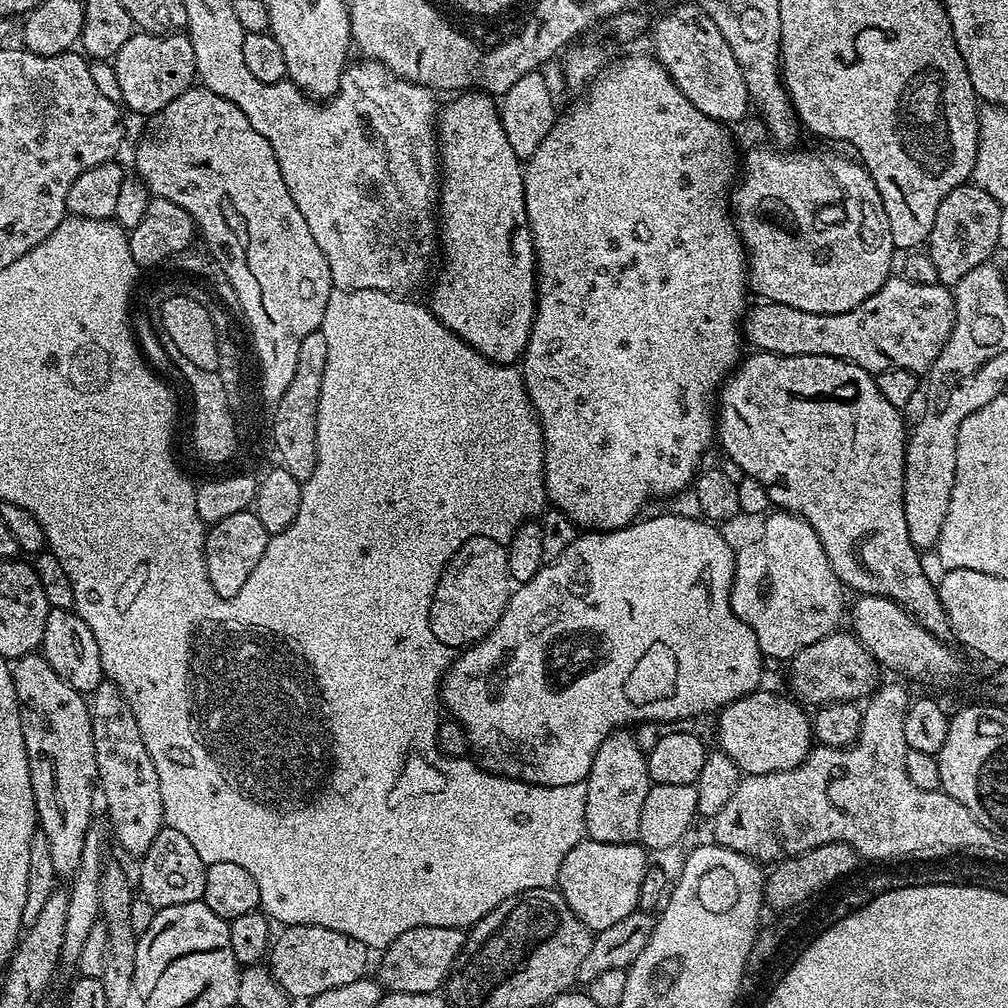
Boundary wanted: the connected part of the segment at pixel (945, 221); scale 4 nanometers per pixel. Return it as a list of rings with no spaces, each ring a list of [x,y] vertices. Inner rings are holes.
[[[969,182],[950,190],[946,198],[938,206],[938,214],[934,214],[934,226],[930,230],[926,241],[928,260],[936,271],[935,279],[945,286],[954,286],[974,266],[989,261],[996,243],[1000,240],[1000,227],[1004,224],[1005,209],[986,190],[982,190]]]

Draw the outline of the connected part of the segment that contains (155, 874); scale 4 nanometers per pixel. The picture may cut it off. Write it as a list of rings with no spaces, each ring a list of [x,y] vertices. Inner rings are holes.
[[[165,826],[158,834],[158,838],[150,842],[150,850],[146,850],[139,864],[139,895],[157,910],[204,899],[207,867],[202,858],[198,858],[198,850],[194,850],[194,845],[184,835],[178,834],[178,830]]]

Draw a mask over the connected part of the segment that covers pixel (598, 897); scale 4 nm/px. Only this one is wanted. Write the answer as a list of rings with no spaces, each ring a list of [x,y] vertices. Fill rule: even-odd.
[[[585,838],[562,858],[558,891],[586,927],[593,933],[601,932],[637,911],[642,878],[650,867],[648,859],[649,853],[639,843],[611,844]]]

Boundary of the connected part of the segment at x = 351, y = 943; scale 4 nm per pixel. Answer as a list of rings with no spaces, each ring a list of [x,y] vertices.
[[[290,924],[275,937],[270,949],[272,977],[293,1001],[311,1001],[312,997],[331,990],[333,986],[346,986],[349,982],[365,979],[370,949],[362,942],[313,924]]]

